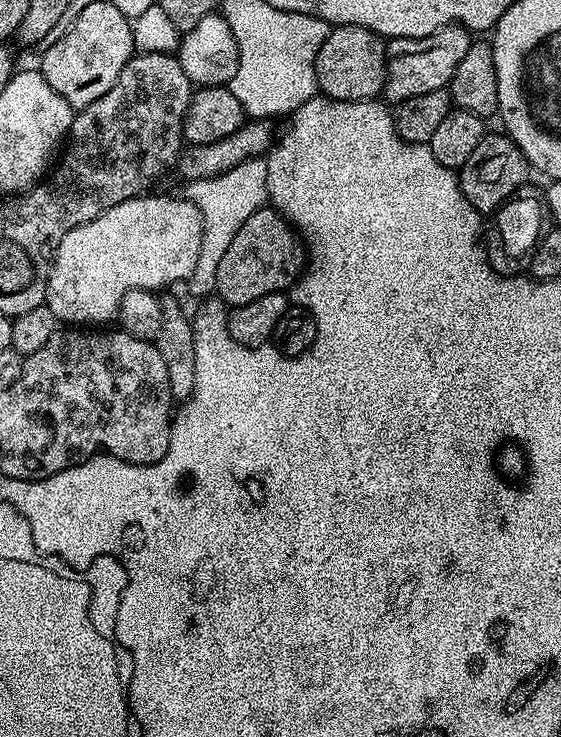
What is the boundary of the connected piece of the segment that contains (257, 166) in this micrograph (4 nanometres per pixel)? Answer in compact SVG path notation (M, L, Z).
M253 158L234 166L234 170L226 170L217 176L193 180L187 185L186 199L194 202L202 214L204 223L204 241L198 254L198 266L192 271L186 287L199 298L208 298L216 292L218 282L218 266L226 255L230 242L234 242L234 234L242 230L246 218L259 208L269 203L268 183L266 182L267 159Z

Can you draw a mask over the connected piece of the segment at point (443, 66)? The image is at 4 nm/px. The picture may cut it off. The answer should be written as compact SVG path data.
M447 24L445 28L439 28L437 32L422 38L398 36L389 39L388 76L384 80L383 99L389 105L399 106L418 94L448 88L454 78L454 70L458 70L458 62L462 62L473 42L473 33L459 24Z

